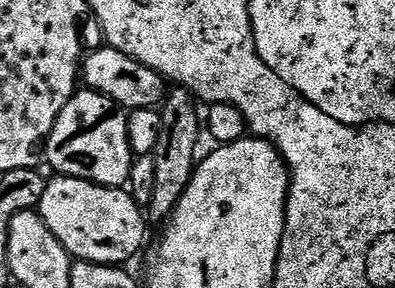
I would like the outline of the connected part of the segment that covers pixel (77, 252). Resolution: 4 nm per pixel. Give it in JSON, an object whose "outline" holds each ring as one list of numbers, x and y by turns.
{"outline":[[55,176,52,179,47,182,37,212,72,259,102,266,123,266,142,248,147,238,144,211,126,189,99,186,83,178]]}

